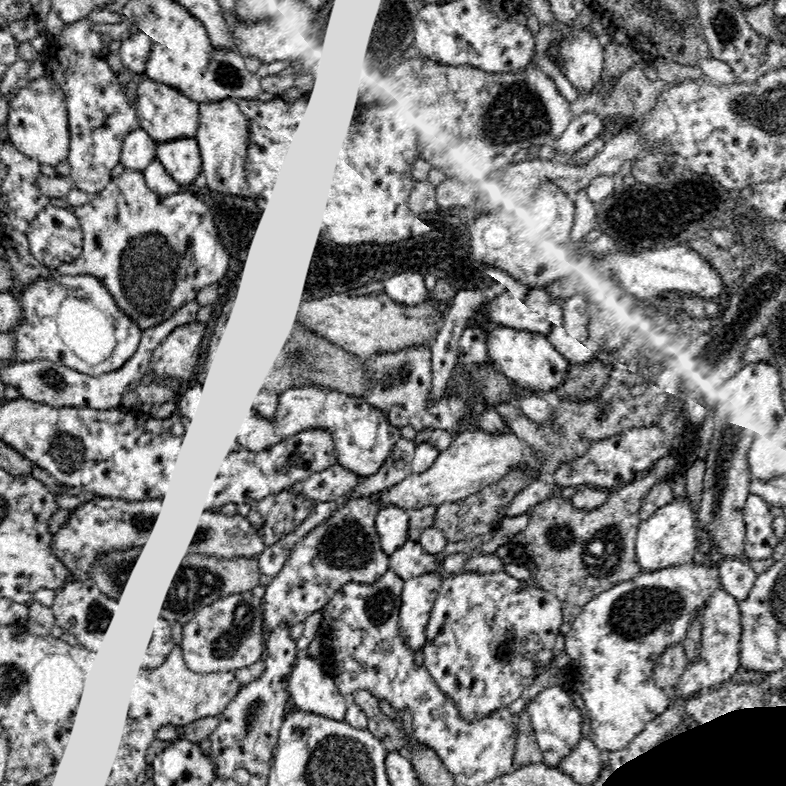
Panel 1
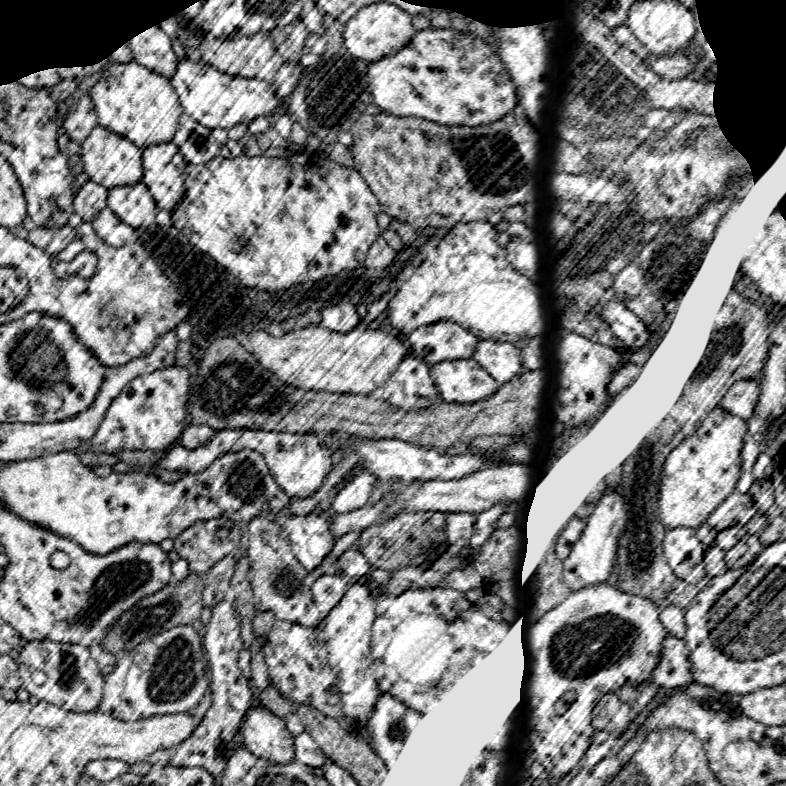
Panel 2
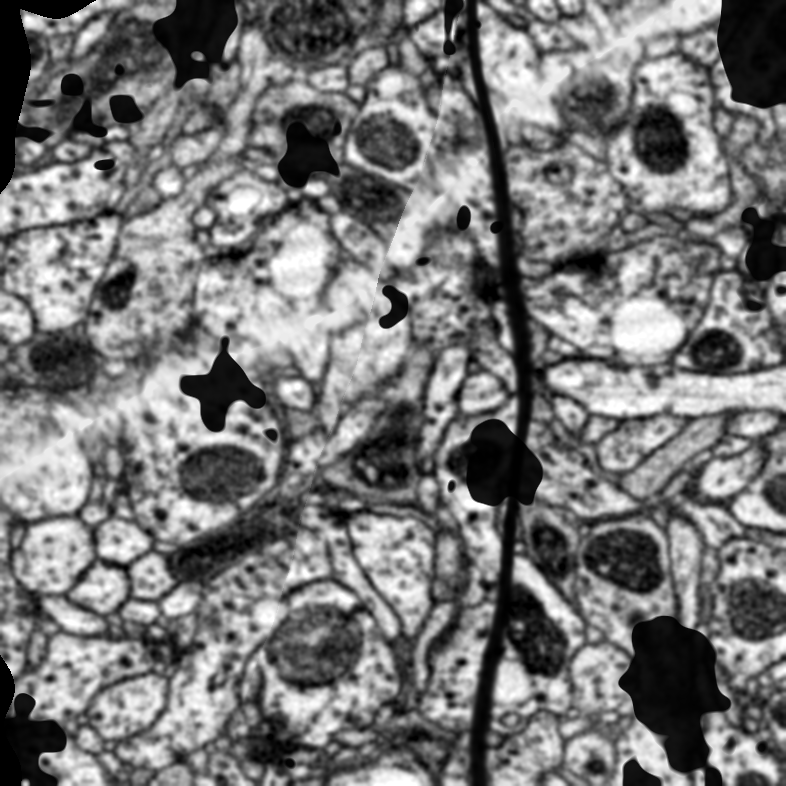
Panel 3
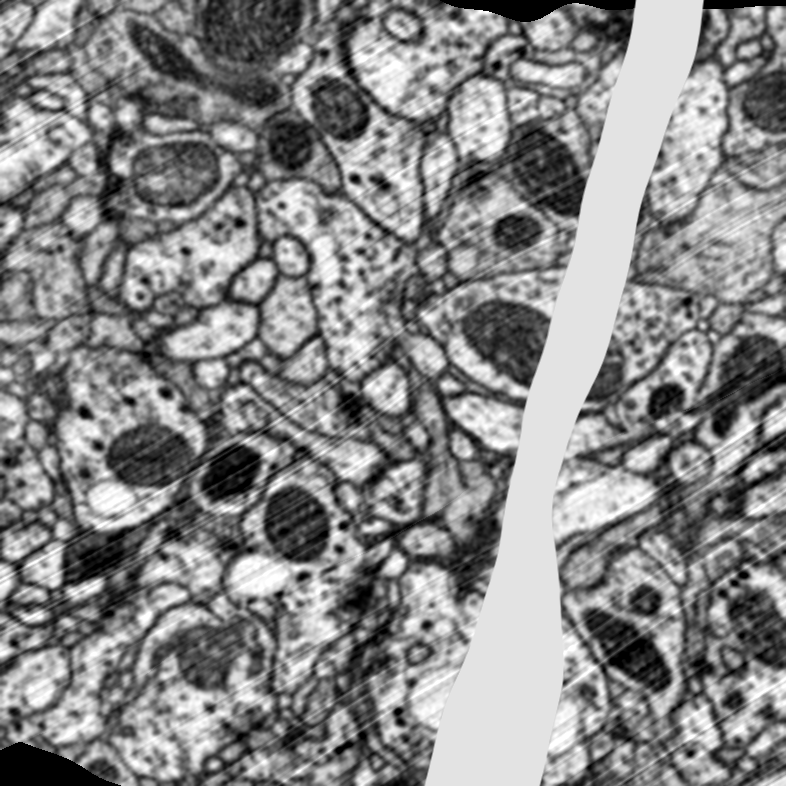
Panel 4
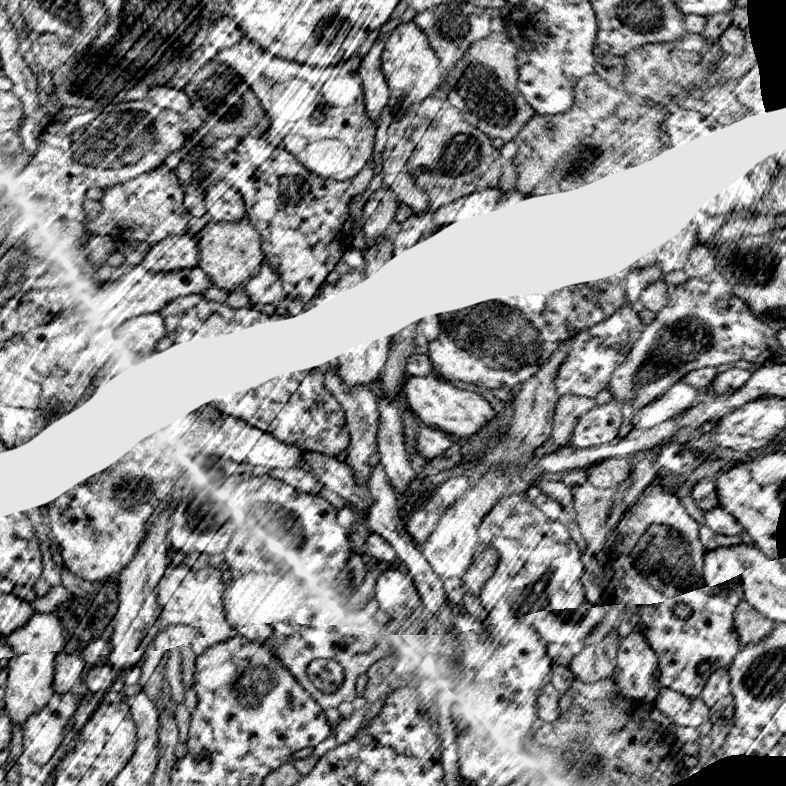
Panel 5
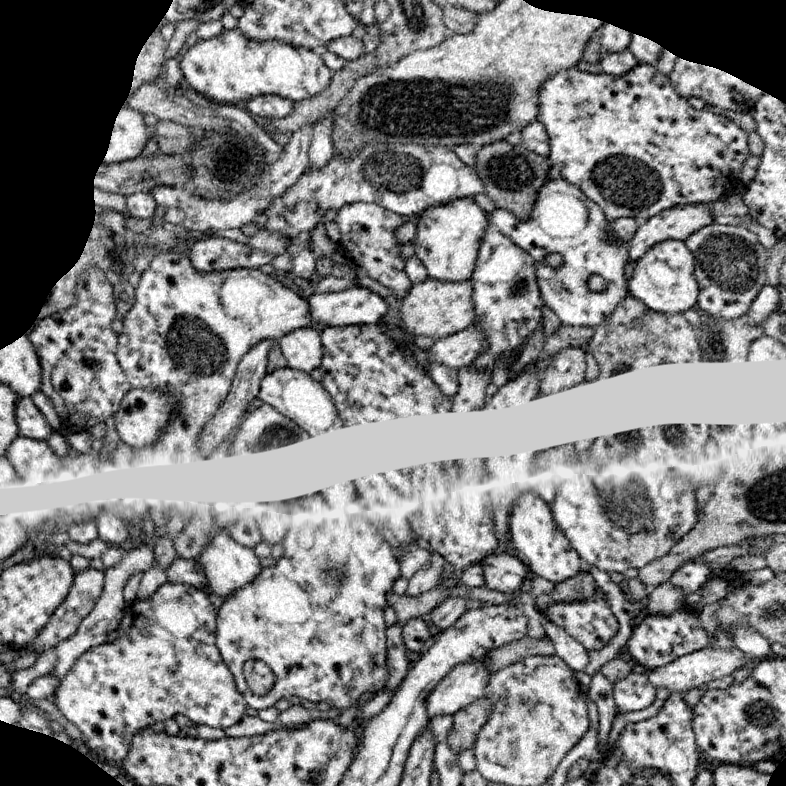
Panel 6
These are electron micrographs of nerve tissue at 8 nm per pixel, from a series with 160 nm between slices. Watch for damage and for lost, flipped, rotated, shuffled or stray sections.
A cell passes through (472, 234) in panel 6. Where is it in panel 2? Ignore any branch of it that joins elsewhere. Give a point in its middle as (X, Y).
(461, 382)

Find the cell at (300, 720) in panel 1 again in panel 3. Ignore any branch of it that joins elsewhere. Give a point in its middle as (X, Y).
(783, 499)

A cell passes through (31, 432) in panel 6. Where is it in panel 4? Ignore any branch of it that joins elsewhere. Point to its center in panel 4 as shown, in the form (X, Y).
(19, 542)

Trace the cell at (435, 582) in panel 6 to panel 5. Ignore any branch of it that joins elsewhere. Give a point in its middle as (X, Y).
(361, 408)

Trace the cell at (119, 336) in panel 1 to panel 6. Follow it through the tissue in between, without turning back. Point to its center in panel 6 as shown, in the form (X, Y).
(168, 662)

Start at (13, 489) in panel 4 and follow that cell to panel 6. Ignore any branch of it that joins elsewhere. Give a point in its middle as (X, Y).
(81, 338)

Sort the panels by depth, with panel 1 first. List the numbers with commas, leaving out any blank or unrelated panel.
1, 2, 3, 4, 5, 6

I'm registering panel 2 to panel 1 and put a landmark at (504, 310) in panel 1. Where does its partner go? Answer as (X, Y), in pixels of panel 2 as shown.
(446, 340)

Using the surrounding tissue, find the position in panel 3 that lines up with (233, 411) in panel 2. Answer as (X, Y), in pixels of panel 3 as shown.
(402, 469)

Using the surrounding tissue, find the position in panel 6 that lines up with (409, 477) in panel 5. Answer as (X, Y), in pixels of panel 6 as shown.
(480, 591)

